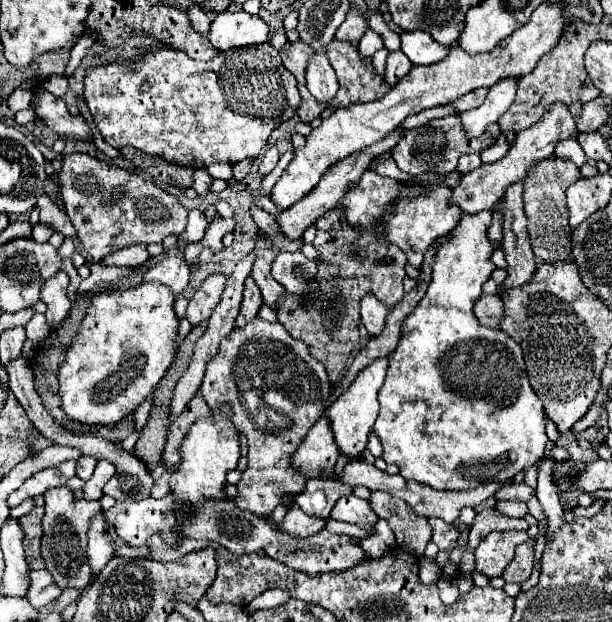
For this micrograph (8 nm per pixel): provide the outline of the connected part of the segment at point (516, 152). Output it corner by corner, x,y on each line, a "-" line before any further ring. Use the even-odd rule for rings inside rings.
554,103
546,113
544,117
532,125
530,129
524,129
516,135
516,141
512,143
512,149
496,163
490,163
490,165
482,165
470,173
466,173
460,183
452,189
452,195
450,195
450,205
458,205
464,213
478,213
478,211
484,211
484,209
492,209
498,199
502,197
504,189
512,183
518,183
526,177
526,169
530,165
534,165
536,161
542,161
542,159
548,159
552,153
554,153
554,147
560,139
566,139
566,137
572,137
576,133
576,125
574,125
574,119
572,119
572,113
568,111
568,105
566,103

